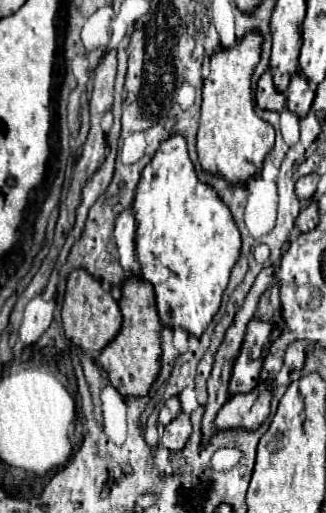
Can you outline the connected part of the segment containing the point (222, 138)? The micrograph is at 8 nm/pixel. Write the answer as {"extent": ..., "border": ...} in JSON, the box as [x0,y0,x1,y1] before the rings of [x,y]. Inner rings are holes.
{"extent":[198,30,274,184],"border":[[[258,30],[240,38],[234,48],[220,48],[210,58],[210,74],[203,82],[198,160],[206,172],[222,174],[232,184],[244,184],[262,170],[262,162],[274,144],[274,128],[254,112],[250,76],[260,60],[262,34]]]}

